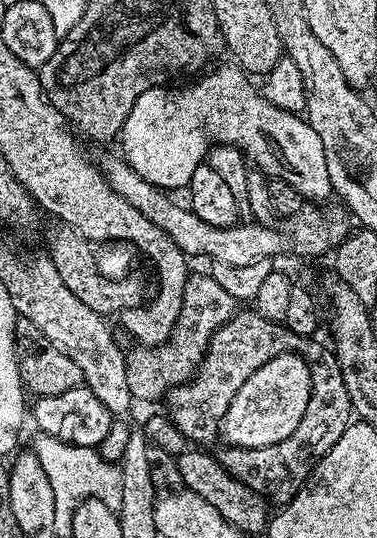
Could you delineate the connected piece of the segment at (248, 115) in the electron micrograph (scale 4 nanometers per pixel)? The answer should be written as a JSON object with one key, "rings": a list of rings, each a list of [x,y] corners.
{"rings":[[[228,63],[220,69],[214,69],[203,75],[208,77],[200,76],[195,79],[200,81],[192,80],[188,89],[160,87],[146,89],[139,96],[137,103],[133,103],[133,111],[129,111],[129,119],[125,119],[121,134],[121,153],[127,165],[133,167],[133,171],[137,171],[141,179],[153,183],[158,189],[186,189],[193,179],[193,171],[197,171],[197,167],[204,164],[212,143],[234,145],[235,148],[245,151],[246,160],[256,170],[262,171],[268,178],[284,181],[303,198],[311,200],[312,197],[315,203],[319,203],[322,197],[330,198],[333,190],[329,167],[325,167],[325,147],[321,147],[321,139],[317,136],[317,131],[313,131],[311,124],[298,112],[281,110],[267,101],[262,92],[251,86],[252,78],[238,65]]]}

